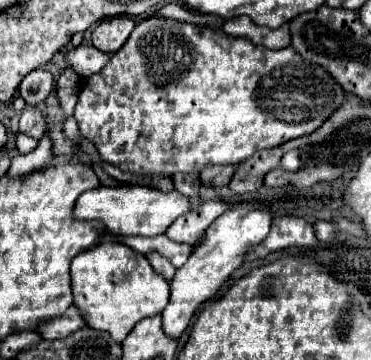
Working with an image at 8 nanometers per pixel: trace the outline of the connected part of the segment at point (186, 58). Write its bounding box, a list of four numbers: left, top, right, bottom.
[74,18,344,174]

